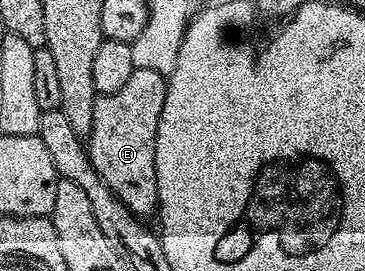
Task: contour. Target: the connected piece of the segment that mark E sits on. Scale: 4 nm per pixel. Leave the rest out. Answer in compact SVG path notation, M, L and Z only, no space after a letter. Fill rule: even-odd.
M142 68L118 92L101 94L94 104L94 122L86 139L88 158L114 196L137 216L155 215L158 210L156 137L167 91L165 75Z

